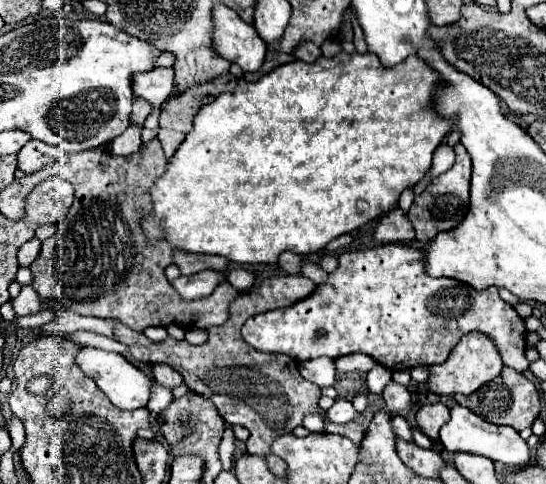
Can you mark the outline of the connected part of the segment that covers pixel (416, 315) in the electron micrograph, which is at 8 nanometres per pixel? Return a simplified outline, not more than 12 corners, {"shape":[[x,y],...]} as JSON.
{"shape":[[346,252],[242,338],[294,360],[446,362],[470,330],[526,372],[526,326],[498,296],[430,278],[424,252]]}

